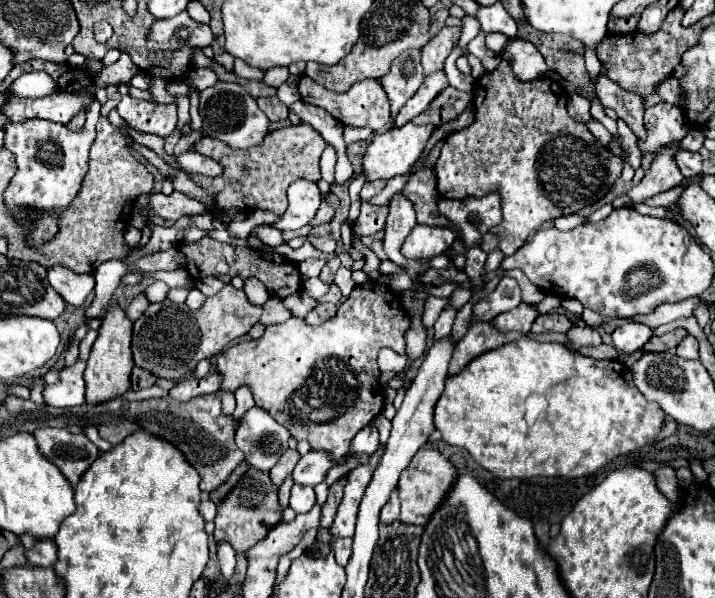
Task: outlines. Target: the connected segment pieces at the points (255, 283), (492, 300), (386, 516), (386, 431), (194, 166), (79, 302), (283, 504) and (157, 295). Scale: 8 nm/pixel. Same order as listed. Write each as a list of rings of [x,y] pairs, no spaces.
[[[248,277],[244,281],[244,291],[246,291],[248,299],[252,303],[256,303],[256,305],[264,305],[268,301],[268,297],[270,297],[268,295],[268,289],[264,287],[264,283],[260,283],[256,277]]]
[[[504,275],[500,279],[500,283],[496,285],[496,289],[488,297],[484,297],[482,301],[478,301],[474,305],[474,317],[472,319],[492,321],[496,315],[518,307],[520,301],[522,301],[522,297],[520,297],[518,281],[514,277]]]
[[[394,491],[394,493],[390,495],[390,499],[388,499],[388,503],[382,507],[380,523],[390,525],[390,523],[394,523],[394,521],[398,519],[398,515],[400,515],[400,501],[398,501],[398,495],[396,495],[396,491]]]
[[[380,413],[373,419],[372,424],[378,429],[378,433],[380,433],[380,443],[384,445],[384,443],[386,443],[386,439],[390,436],[391,421]]]
[[[186,151],[186,153],[178,155],[178,157],[174,157],[174,161],[176,161],[176,165],[180,165],[186,173],[202,173],[202,175],[210,175],[210,177],[222,173],[222,167],[220,167],[216,161],[212,161],[210,157],[200,155],[200,153]]]
[[[66,267],[48,269],[48,281],[72,307],[82,307],[86,303],[86,297],[94,291],[92,275],[78,275]]]
[[[290,475],[279,488],[279,503],[281,511],[284,511],[289,506],[290,491],[293,485],[294,481],[292,479],[292,475]]]
[[[154,281],[148,289],[146,289],[146,297],[150,303],[156,303],[156,301],[164,301],[166,299],[166,293],[168,293],[168,285],[164,281]]]

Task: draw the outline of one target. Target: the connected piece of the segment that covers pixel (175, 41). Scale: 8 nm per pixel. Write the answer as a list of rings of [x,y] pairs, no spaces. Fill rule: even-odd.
[[[188,11],[172,19],[162,19],[152,25],[148,35],[148,49],[180,49],[180,47],[208,47],[214,41],[214,35],[208,25],[202,25],[190,19]]]

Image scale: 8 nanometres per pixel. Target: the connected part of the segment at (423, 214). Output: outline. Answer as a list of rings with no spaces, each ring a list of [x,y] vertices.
[[[420,167],[410,177],[410,181],[406,183],[406,187],[402,189],[400,195],[414,203],[418,223],[424,223],[424,225],[448,225],[448,219],[444,219],[444,215],[436,213],[440,195],[438,195],[438,189],[436,189],[436,175],[434,175],[432,169]]]

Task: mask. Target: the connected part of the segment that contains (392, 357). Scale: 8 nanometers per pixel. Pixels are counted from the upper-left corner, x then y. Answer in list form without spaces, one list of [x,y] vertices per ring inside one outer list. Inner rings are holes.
[[[384,347],[384,349],[378,353],[378,369],[380,369],[380,371],[394,371],[394,373],[398,373],[398,371],[402,371],[404,367],[406,367],[404,355],[400,355],[400,353],[396,353],[396,351],[388,349],[388,347]]]

